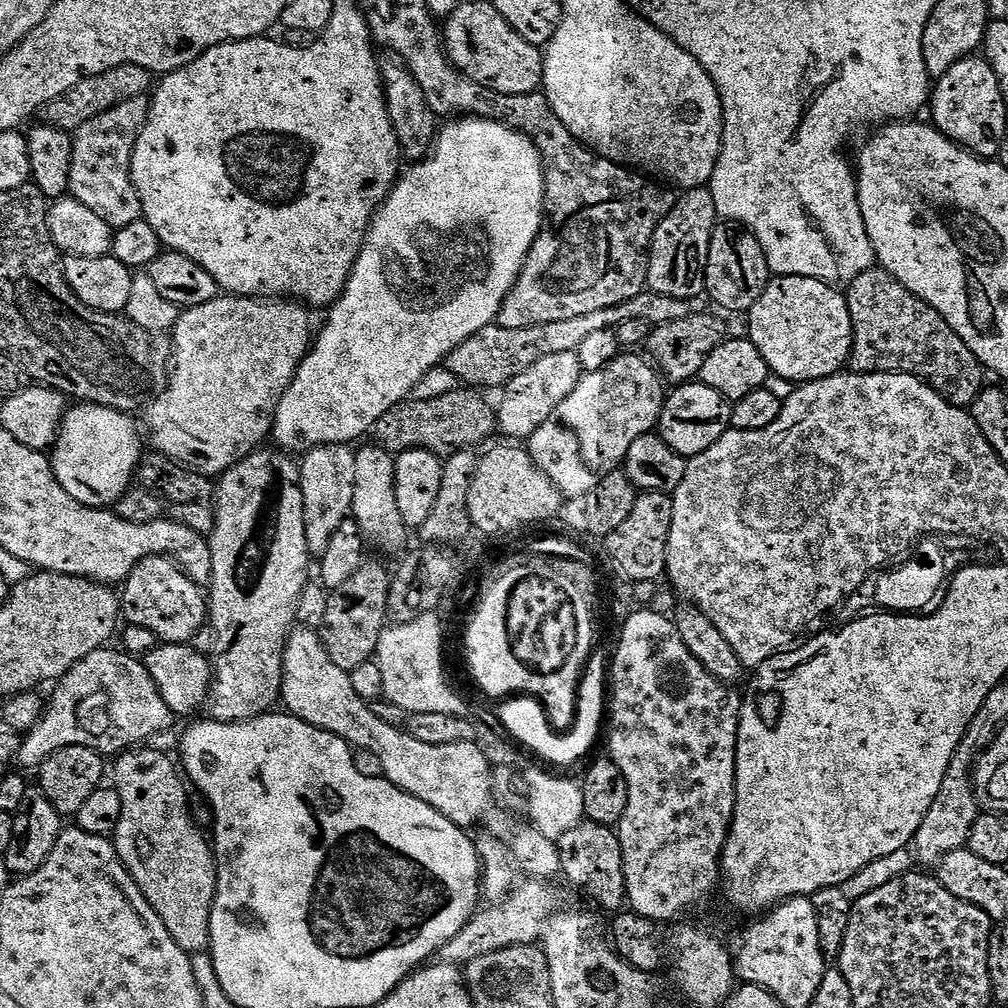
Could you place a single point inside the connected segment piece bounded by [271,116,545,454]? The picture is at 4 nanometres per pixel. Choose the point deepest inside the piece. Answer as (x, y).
(442, 254)

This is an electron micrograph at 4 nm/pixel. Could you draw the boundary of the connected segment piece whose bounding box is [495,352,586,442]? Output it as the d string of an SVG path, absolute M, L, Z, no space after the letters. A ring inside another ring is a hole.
M567 352L566 354L550 354L539 362L534 362L530 370L522 370L518 378L514 378L504 385L499 393L500 406L495 409L496 427L499 435L509 436L509 441L524 442L529 436L574 394L574 386L578 386L580 377L585 375L586 368L580 365L580 352Z

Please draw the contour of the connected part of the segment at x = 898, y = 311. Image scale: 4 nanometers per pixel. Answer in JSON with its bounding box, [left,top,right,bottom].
[846,266,986,410]

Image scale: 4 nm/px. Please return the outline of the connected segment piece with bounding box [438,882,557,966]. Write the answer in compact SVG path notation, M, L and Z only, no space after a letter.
M521 883L507 900L477 911L471 922L446 947L440 949L439 963L467 966L486 954L504 953L508 948L535 945L541 939L542 925L557 911L556 900L548 886L543 883L524 883Z

